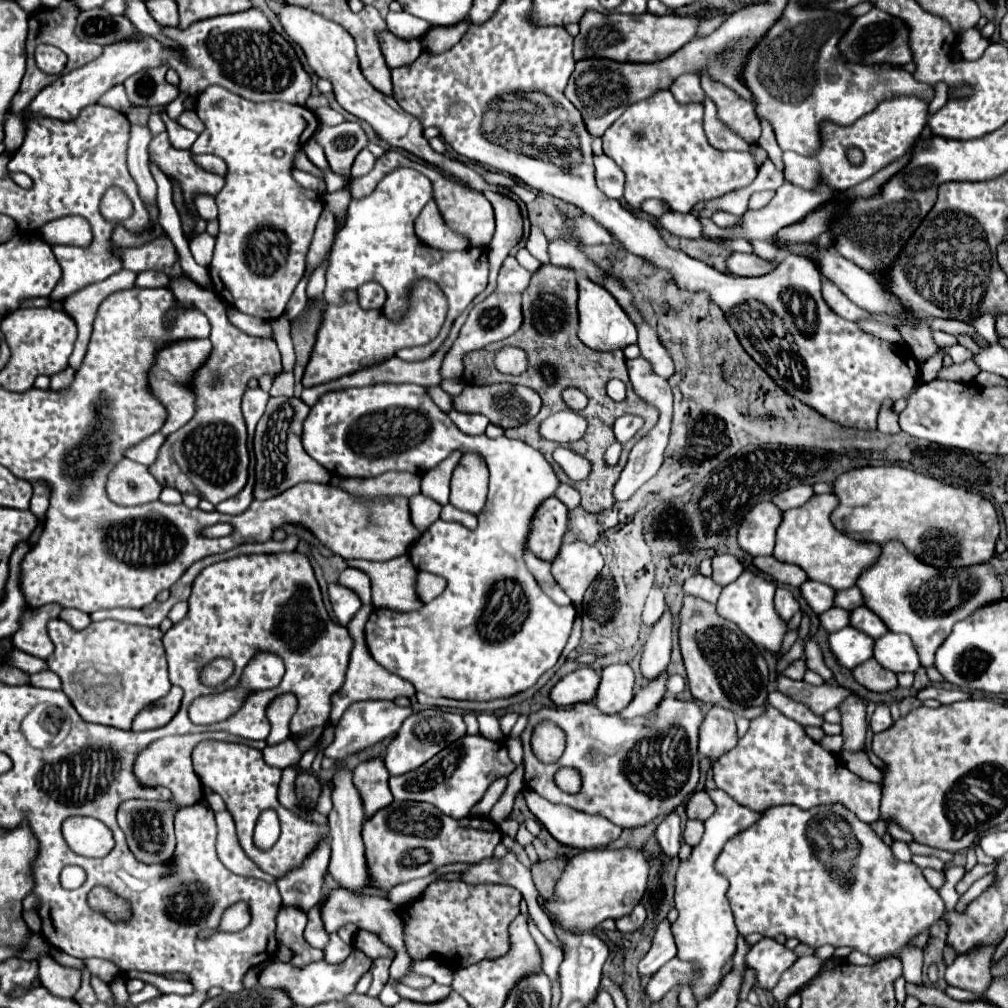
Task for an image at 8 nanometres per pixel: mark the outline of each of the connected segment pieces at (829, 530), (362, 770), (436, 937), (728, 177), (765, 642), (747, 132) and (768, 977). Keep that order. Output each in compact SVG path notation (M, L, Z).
M815 494L805 506L787 510L783 522L777 530L777 544L773 556L781 562L801 566L811 580L835 586L835 590L845 590L855 586L863 568L877 562L881 546L875 542L859 542L843 532L835 530L831 524L831 512L837 508L839 498L833 494Z
M381 756L365 760L353 770L353 782L361 792L367 816L373 816L377 810L393 802L393 794L389 790L387 780L389 772Z
M439 880L405 908L403 938L413 960L427 960L435 954L447 958L451 970L471 966L487 958L499 958L509 948L509 924L519 914L521 892L503 884L469 886L459 880Z
M661 90L655 96L633 104L627 112L615 120L603 134L603 152L611 156L625 172L625 202L633 210L641 210L641 202L649 198L663 200L673 212L687 214L701 200L719 198L731 190L745 188L757 176L757 166L749 152L721 152L713 148L703 132L703 106L679 104L669 90Z
M745 570L735 582L731 582L723 588L719 602L717 602L717 612L725 620L735 622L759 648L781 658L783 656L781 644L787 634L787 622L783 622L775 610L775 604L773 604L775 590L777 590L777 586L771 580L765 580L763 576Z
M707 76L701 78L701 86L703 92L715 102L717 118L725 126L729 126L735 134L739 134L745 142L755 144L761 136L761 124L757 120L753 106L741 96L737 96L733 90L729 90L727 86L713 82Z
M761 938L747 952L747 966L757 972L761 988L775 988L779 976L797 962L797 954L773 938Z

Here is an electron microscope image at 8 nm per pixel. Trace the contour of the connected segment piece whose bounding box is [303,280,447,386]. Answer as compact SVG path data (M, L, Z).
M421 280L413 288L413 302L407 316L399 322L387 320L379 310L361 310L357 304L357 294L347 292L343 306L331 306L325 312L325 322L317 332L317 342L311 354L311 360L305 368L303 386L317 386L321 382L329 382L333 378L353 374L365 366L373 366L391 358L399 348L421 346L431 342L445 320L447 314L447 298L443 292L429 280Z

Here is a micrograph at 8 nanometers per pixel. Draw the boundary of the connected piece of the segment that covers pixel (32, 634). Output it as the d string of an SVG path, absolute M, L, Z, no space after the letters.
M47 604L41 608L29 608L21 618L21 628L13 635L13 646L31 656L47 660L53 652L53 642L47 634L47 620L57 618L61 606Z

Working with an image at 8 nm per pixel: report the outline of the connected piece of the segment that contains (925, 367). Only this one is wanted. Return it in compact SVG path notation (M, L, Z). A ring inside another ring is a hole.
M940 348L935 355L920 367L920 379L923 383L933 381L936 378L939 370L942 368L945 354L944 348Z

